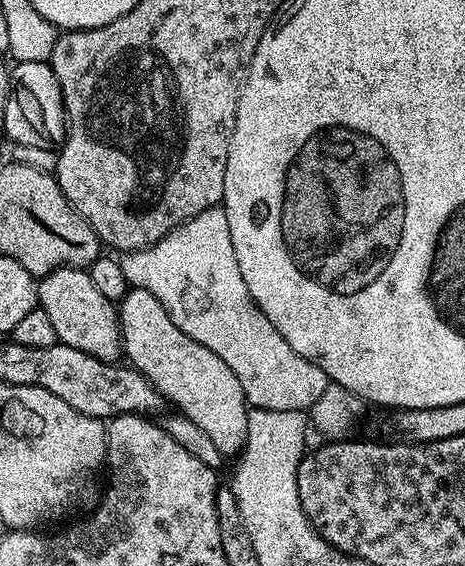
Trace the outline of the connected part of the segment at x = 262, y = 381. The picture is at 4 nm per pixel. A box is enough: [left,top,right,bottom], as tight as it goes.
[121,206,329,411]

